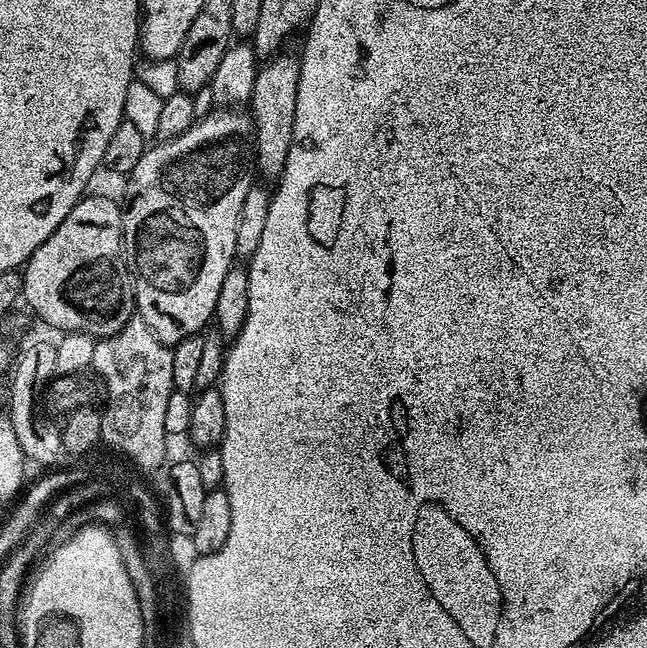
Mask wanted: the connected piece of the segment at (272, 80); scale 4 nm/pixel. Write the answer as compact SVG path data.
M276 54L259 65L252 87L250 115L254 133L254 168L271 182L279 181L294 134L294 106L298 98L300 61L295 55Z

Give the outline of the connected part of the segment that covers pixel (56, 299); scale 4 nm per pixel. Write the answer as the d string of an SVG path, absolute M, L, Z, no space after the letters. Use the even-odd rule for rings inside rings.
M85 195L66 218L62 226L34 250L27 264L23 265L23 303L32 307L32 312L40 320L45 320L60 334L80 333L93 338L115 335L134 316L134 293L132 277L128 271L128 261L124 254L124 217L121 205L116 205L108 196Z

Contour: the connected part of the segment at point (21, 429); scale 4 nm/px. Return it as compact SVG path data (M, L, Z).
M40 340L37 344L28 344L21 352L17 351L14 356L14 367L11 369L10 377L12 376L12 385L8 388L8 408L6 408L7 415L12 418L12 425L14 426L14 434L18 434L18 442L22 442L22 454L25 461L36 464L48 464L44 466L52 466L57 463L56 460L62 456L62 449L60 447L60 428L57 425L43 424L42 421L36 420L36 391L48 386L55 372L55 350L56 345L52 340Z

